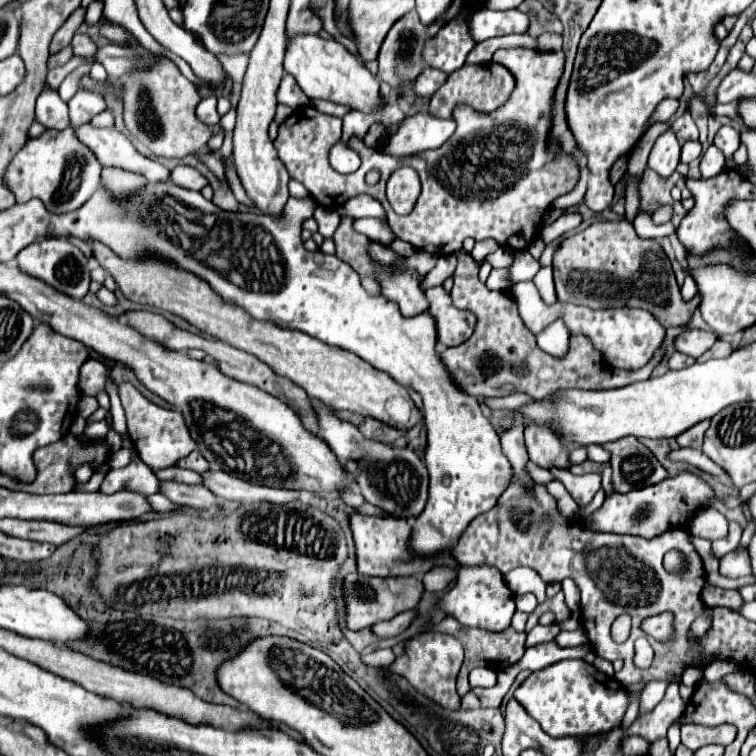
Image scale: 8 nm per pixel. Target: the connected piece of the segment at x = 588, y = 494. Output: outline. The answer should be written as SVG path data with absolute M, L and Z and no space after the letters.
M551 470L551 474L559 482L563 482L563 486L569 490L569 494L579 506L587 506L593 500L595 492L601 488L601 474L597 472L575 476L569 470Z

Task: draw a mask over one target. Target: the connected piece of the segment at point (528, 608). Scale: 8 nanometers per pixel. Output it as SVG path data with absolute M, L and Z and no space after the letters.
M521 594L521 596L515 596L515 602L517 602L517 610L525 612L525 614L531 614L537 606L537 598L535 594Z

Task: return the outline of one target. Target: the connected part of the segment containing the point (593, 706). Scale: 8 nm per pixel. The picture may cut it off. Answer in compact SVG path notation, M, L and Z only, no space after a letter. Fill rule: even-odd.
M561 660L531 672L513 696L553 738L609 732L621 724L629 708L629 692L617 680L611 680L585 660Z

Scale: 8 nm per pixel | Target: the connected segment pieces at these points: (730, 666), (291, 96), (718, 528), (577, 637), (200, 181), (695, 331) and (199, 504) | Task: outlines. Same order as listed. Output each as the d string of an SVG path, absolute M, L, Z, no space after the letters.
M715 662L715 664L711 664L711 666L705 668L703 676L705 676L709 682L715 682L715 680L721 680L725 674L733 672L735 668L737 668L737 666L735 666L733 662Z
M289 74L283 76L279 90L277 90L277 100L281 104L291 106L293 110L297 110L299 106L309 106L309 98L305 98L305 94L301 94L299 86L293 82L293 78L289 78Z
M701 510L691 524L691 534L707 540L721 540L729 534L727 518L717 510Z
M575 630L575 632L559 632L555 636L555 642L559 646L579 646L579 644L585 644L587 642L587 634L585 630Z
M177 166L175 170L171 170L171 182L189 190L201 190L207 184L207 178L199 174L195 168Z
M685 326L683 332L675 338L675 350L687 356L701 356L705 350L709 350L713 346L713 342L717 340L717 336L713 332L701 330L701 328L689 328Z
M167 480L161 482L161 494L165 494L173 504L189 506L195 510L205 510L219 504L219 500L203 484L181 484L175 480Z

